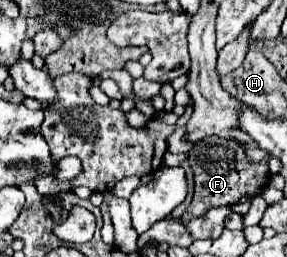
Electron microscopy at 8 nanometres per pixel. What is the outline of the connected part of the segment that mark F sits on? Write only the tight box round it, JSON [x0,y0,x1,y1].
[182,136,270,222]

